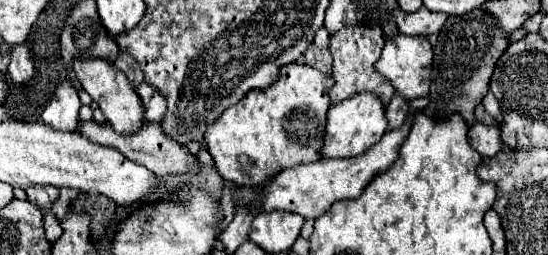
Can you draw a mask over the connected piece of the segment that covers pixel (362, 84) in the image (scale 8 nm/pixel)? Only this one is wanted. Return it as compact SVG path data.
M370 23L370 25L346 25L342 31L334 33L330 37L330 53L334 57L334 67L332 67L332 77L336 81L336 85L330 89L330 99L336 105L338 101L344 101L356 93L362 91L372 91L376 93L382 103L386 105L392 95L394 95L394 87L388 79L382 79L374 67L374 63L380 59L384 47L384 29L382 23Z

